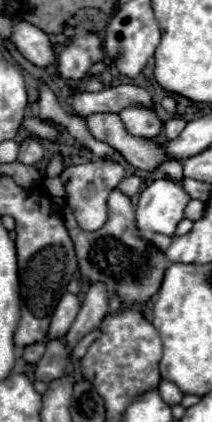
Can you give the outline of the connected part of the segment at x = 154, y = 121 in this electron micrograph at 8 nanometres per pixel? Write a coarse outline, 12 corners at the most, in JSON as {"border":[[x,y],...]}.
{"border":[[143,107],[119,113],[127,133],[151,139],[161,119]]}

